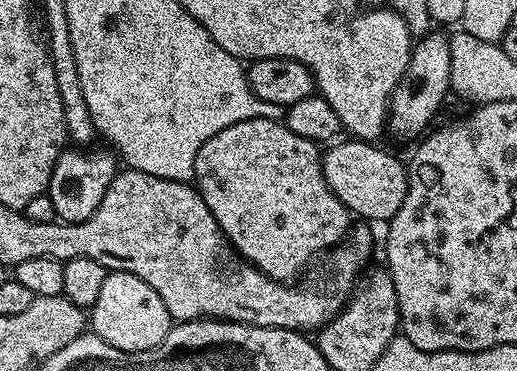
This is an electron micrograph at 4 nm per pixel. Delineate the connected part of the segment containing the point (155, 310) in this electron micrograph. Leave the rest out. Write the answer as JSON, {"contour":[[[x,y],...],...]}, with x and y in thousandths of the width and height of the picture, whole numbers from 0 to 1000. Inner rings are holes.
{"contour":[[[209,730],[195,792],[188,792],[188,814],[172,833],[174,892],[236,949],[286,949],[325,906],[333,881],[335,865],[319,814],[311,814],[311,792],[288,760],[273,760],[265,739]]]}

